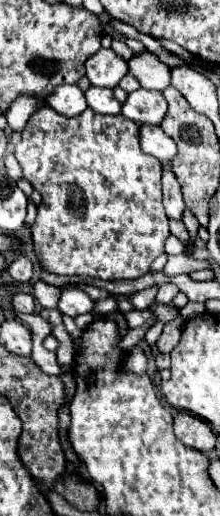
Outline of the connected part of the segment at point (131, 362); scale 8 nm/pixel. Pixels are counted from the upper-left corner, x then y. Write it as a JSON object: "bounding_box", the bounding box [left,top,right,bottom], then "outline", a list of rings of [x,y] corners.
{"bounding_box":[125,346,147,374],"outline":[[[135,346],[127,352],[127,358],[125,358],[125,366],[131,370],[131,372],[137,372],[137,374],[143,374],[147,370],[147,356],[145,352]]]}

